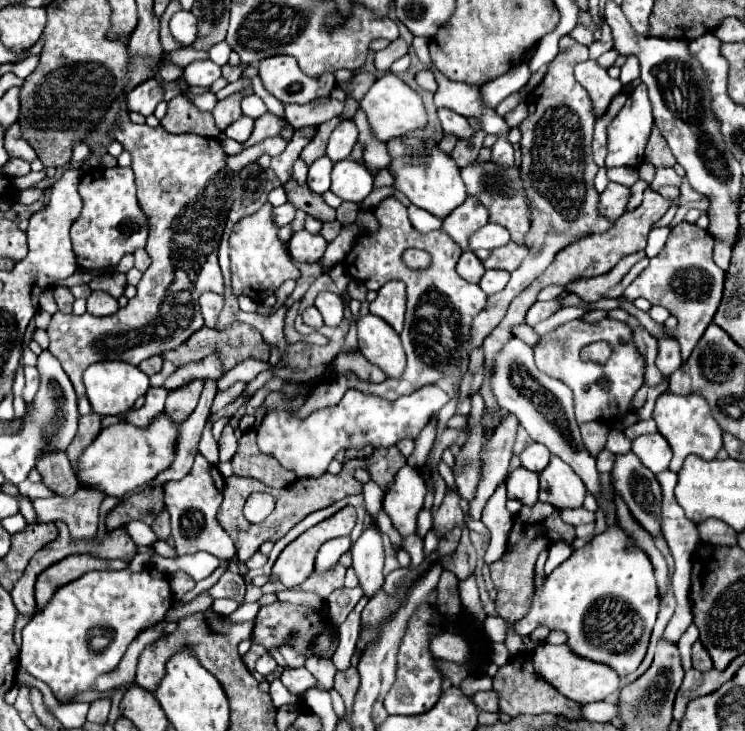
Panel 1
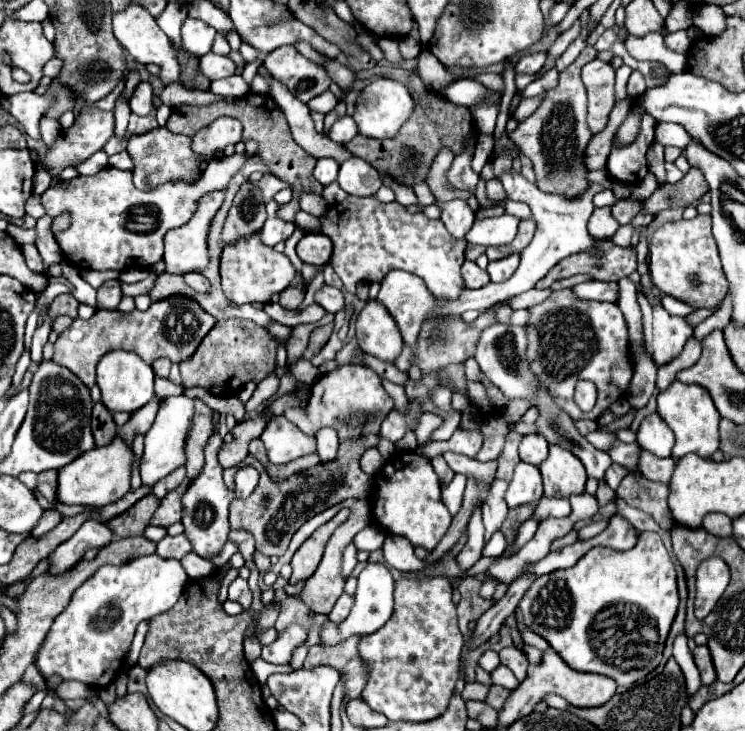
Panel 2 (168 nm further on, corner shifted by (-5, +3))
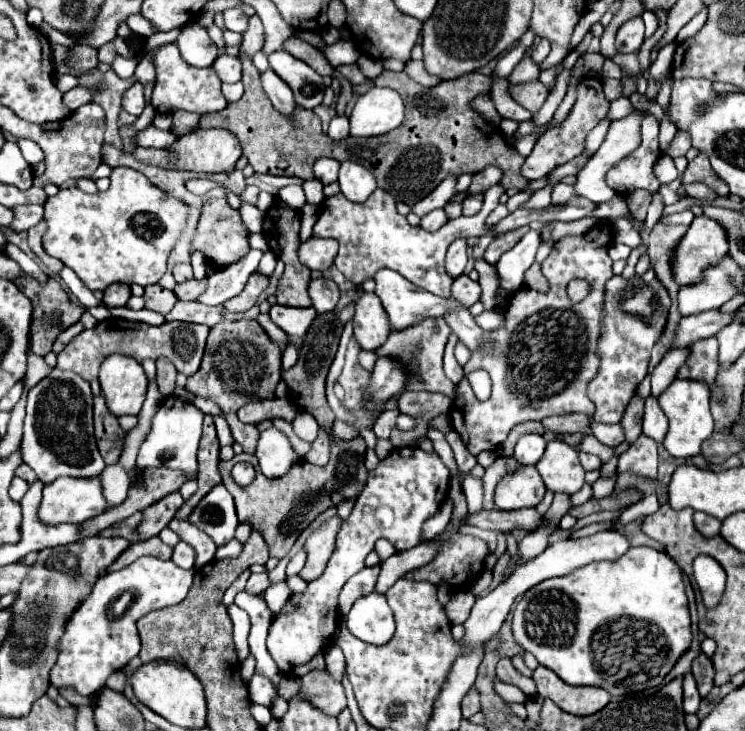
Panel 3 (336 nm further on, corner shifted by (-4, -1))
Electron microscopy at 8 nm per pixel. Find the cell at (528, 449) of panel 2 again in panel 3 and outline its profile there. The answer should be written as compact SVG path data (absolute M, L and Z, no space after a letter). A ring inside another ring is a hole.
M523 435L515 445L515 459L523 465L535 465L545 451L547 441L541 435Z

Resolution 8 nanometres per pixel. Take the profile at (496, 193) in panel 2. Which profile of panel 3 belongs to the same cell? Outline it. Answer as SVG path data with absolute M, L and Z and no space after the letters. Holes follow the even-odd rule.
M481 195L467 196L462 203L463 215L477 215L481 211L483 197Z

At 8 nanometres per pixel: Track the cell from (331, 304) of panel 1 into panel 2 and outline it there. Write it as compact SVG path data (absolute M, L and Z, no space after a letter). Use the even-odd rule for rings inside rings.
M324 285L324 287L316 293L316 303L322 305L328 313L338 313L338 311L344 309L344 295L342 295L340 289Z

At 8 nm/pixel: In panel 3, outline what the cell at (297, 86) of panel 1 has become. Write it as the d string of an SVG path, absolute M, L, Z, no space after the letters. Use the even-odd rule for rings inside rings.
M275 51L269 55L271 69L291 87L295 103L305 109L315 109L323 101L323 79L307 63L295 59L285 51Z

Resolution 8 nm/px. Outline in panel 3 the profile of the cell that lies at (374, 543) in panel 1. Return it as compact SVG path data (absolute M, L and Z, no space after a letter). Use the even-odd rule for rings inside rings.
M377 591L361 597L353 609L361 609L361 641L371 645L385 645L393 637L395 621L385 595Z

